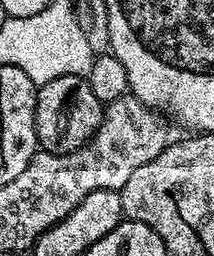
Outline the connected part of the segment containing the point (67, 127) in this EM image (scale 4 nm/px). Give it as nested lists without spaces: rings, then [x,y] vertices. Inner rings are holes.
[[[58,76],[36,92],[34,124],[39,149],[46,154],[69,154],[82,148],[102,124],[105,103],[90,92],[90,84],[84,76]]]

